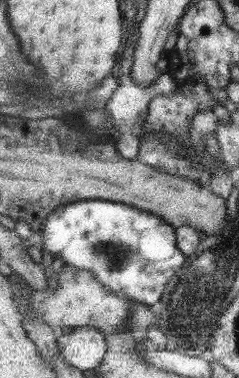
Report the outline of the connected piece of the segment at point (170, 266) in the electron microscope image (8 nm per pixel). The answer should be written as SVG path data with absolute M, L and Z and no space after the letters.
M80 201L54 211L47 223L44 223L43 249L53 257L61 257L72 269L92 271L98 279L117 293L126 293L129 300L150 308L163 301L168 284L172 278L191 261L184 251L180 250L177 229L166 222L162 216L152 214L136 206L114 201Z

